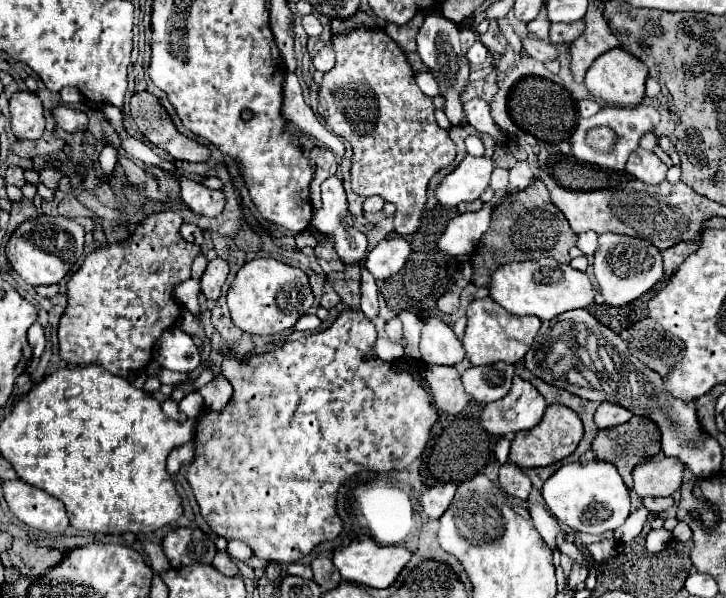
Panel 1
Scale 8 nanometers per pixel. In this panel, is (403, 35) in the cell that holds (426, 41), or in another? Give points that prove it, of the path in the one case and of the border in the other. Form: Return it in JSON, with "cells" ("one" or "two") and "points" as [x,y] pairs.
{"cells":"two","points":[[419,28],[419,33],[416,37],[417,52],[419,53],[419,56],[421,57],[423,64],[425,64],[425,66],[429,68],[429,71]]}

